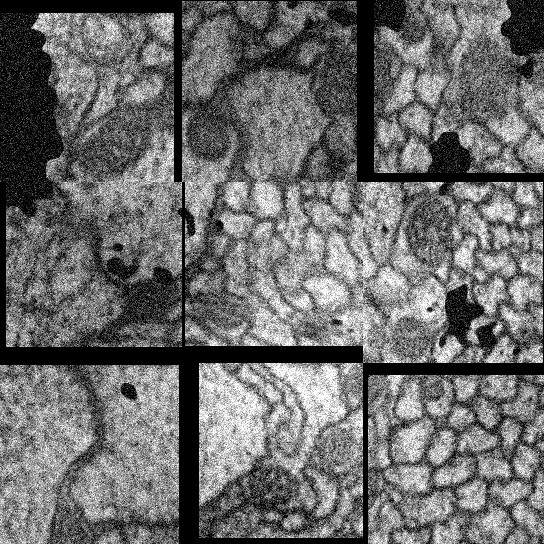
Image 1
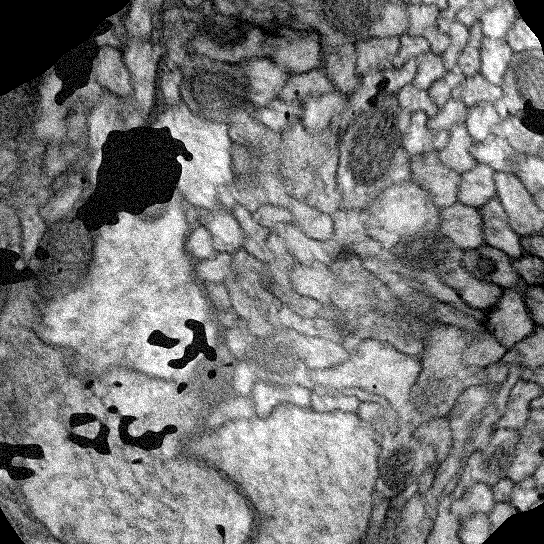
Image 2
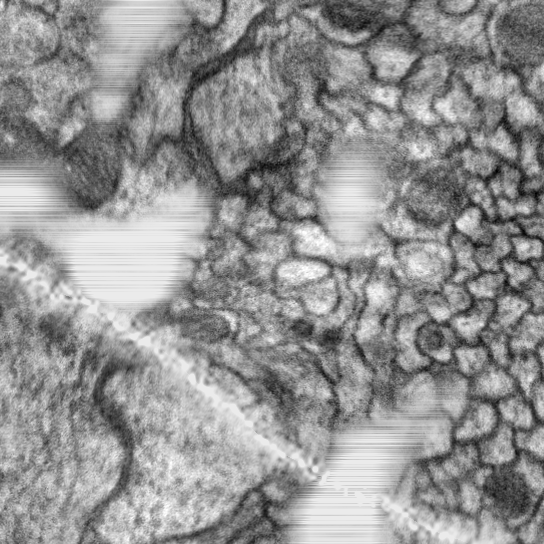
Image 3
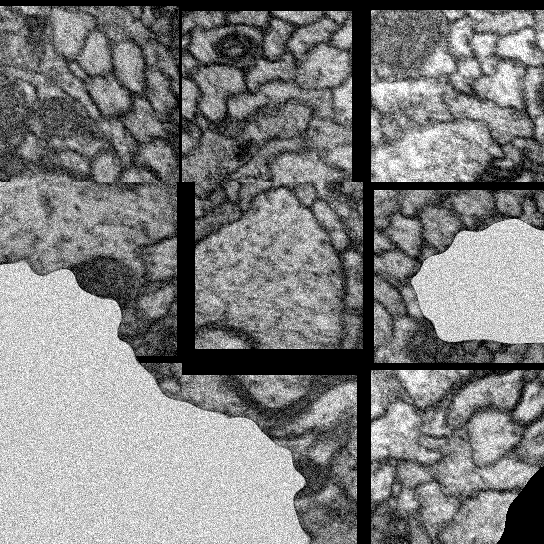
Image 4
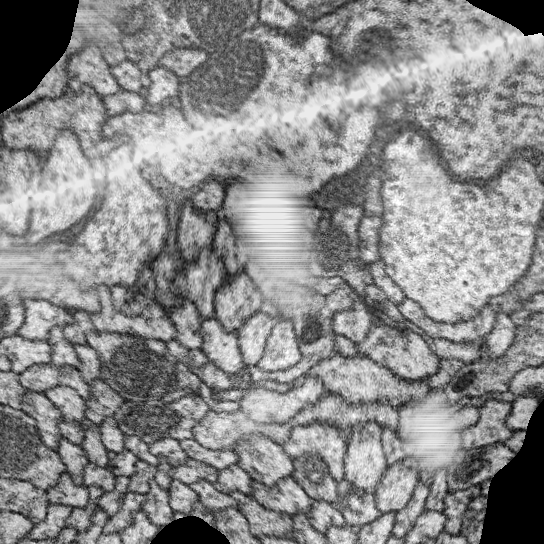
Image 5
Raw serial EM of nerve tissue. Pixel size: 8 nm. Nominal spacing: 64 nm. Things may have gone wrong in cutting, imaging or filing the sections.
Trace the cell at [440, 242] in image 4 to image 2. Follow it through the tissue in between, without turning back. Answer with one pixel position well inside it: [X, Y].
[472, 90]

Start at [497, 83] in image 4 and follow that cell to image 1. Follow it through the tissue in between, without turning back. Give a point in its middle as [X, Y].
[404, 89]

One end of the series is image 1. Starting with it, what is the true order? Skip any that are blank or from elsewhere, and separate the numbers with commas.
1, 2, 3, 5, 4

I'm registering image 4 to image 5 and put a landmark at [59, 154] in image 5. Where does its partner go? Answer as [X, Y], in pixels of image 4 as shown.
[501, 445]

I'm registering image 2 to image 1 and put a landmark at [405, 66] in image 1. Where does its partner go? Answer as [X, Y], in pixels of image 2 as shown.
[248, 65]

